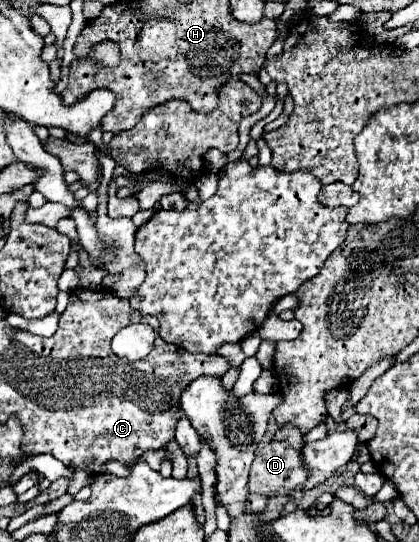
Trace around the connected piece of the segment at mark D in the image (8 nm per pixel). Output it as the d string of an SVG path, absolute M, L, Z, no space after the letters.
M273 440L265 446L261 446L255 454L251 472L249 472L249 492L251 494L261 494L267 498L267 506L265 510L259 514L259 520L277 520L285 508L287 502L293 500L293 492L301 490L301 486L305 484L305 480L309 478L307 474L307 466L303 464L301 458L301 450L295 450L293 446L289 446L285 440Z

